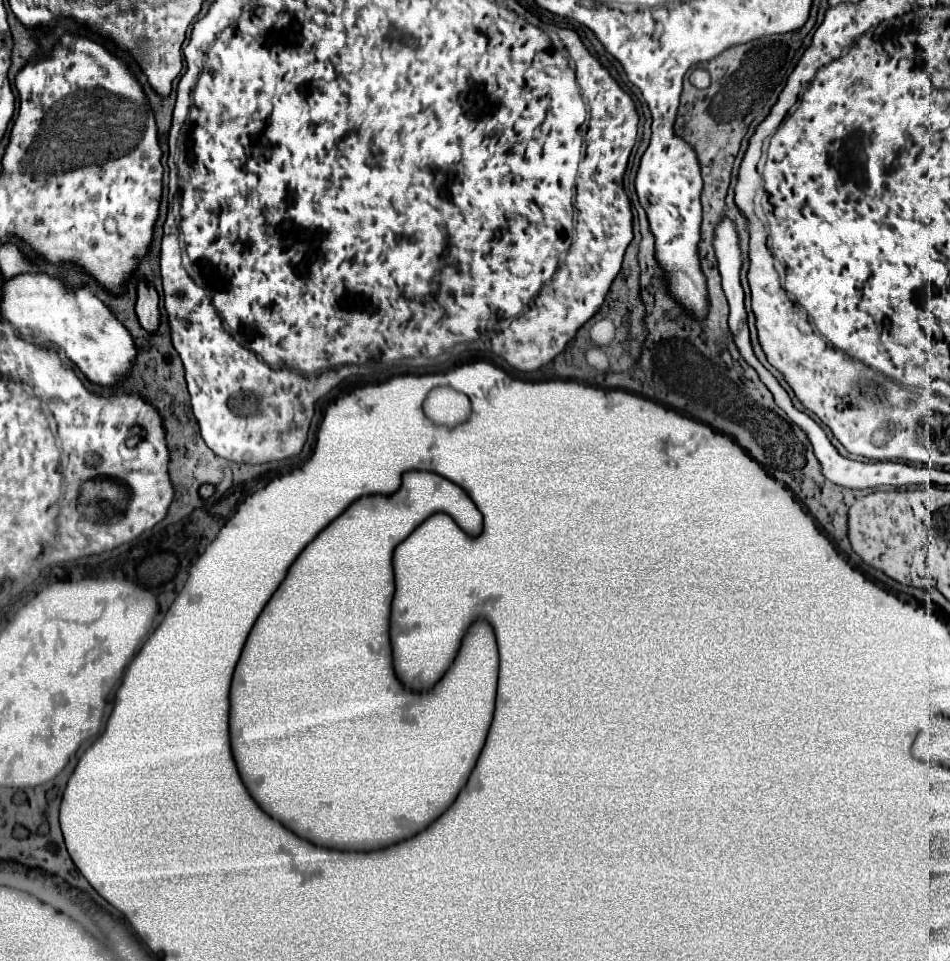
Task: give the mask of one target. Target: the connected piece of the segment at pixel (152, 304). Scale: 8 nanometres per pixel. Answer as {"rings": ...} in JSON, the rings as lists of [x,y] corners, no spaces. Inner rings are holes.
{"rings":[[[139,283],[137,285],[137,317],[141,327],[145,327],[147,333],[155,333],[159,329],[161,313],[159,313],[159,295],[153,285]]]}

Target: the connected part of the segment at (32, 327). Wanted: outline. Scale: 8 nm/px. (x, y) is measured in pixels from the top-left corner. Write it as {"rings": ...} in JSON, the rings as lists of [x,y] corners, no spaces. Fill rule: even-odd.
{"rings":[[[45,273],[15,275],[3,287],[1,313],[21,335],[53,343],[91,383],[117,385],[133,365],[135,345],[129,331],[89,287],[69,289],[61,279]]]}

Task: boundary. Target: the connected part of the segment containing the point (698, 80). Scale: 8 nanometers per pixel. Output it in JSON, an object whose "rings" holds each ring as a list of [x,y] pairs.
{"rings":[[[695,69],[691,73],[689,81],[691,81],[691,85],[695,85],[699,89],[705,89],[705,87],[709,87],[709,73],[705,69]]]}

